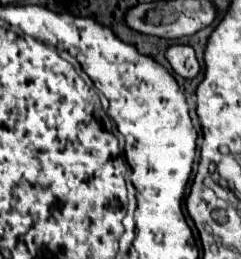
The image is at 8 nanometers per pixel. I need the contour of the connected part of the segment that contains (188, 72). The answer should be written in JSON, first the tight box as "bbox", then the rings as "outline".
{"bbox":[166,44,200,78],"outline":[[[174,44],[166,52],[168,62],[172,64],[174,72],[178,72],[184,78],[194,78],[200,72],[200,62],[196,58],[196,52],[192,46],[186,44]]]}

